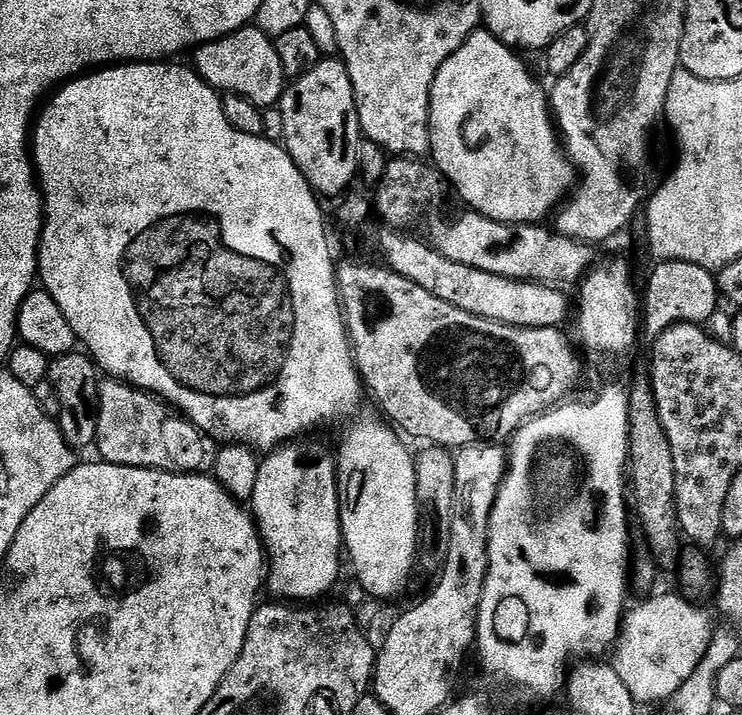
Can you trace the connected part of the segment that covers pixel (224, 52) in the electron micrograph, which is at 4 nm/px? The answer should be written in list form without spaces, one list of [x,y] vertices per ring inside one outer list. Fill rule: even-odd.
[[[245,26],[213,44],[201,44],[195,49],[194,71],[221,93],[246,98],[261,110],[274,108],[281,103],[285,95],[283,92],[286,92],[284,60],[280,57],[276,44],[277,41],[272,36],[257,26]]]

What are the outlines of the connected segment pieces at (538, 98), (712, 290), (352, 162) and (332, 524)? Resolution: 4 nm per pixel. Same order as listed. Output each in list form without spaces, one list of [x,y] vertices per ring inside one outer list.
[[[477,30],[438,70],[428,123],[430,160],[471,211],[507,224],[540,224],[569,199],[578,169],[562,147],[549,93],[516,56],[492,32]]]
[[[667,260],[657,263],[642,296],[642,324],[645,337],[654,340],[675,324],[704,324],[712,317],[718,302],[719,288],[713,271],[696,263]]]
[[[321,59],[313,63],[309,72],[304,72],[296,81],[291,81],[290,92],[296,97],[285,99],[282,109],[285,114],[285,138],[283,147],[287,148],[292,161],[302,170],[306,182],[321,197],[340,196],[356,180],[360,172],[360,143],[365,143],[366,137],[360,131],[360,106],[356,103],[356,90],[352,85],[352,76],[348,73],[348,65],[343,59]]]
[[[301,438],[295,442],[289,442],[283,448],[277,448],[275,452],[267,453],[261,459],[260,469],[258,470],[258,486],[254,488],[254,494],[250,501],[250,511],[258,521],[260,530],[260,539],[264,541],[266,549],[266,564],[270,571],[266,576],[266,584],[272,588],[273,597],[279,598],[284,602],[316,602],[324,596],[336,583],[340,580],[340,556],[342,560],[342,549],[344,548],[344,520],[342,519],[342,480],[336,477],[336,468],[338,472],[338,460],[332,452],[324,444],[312,440],[316,438]]]

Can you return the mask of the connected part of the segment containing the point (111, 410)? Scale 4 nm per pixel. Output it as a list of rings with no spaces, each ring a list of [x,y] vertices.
[[[108,378],[100,385],[100,418],[94,448],[100,451],[99,459],[105,464],[153,468],[159,472],[208,474],[216,467],[221,445],[213,436],[206,435],[197,424],[173,411],[160,397],[125,381]]]

